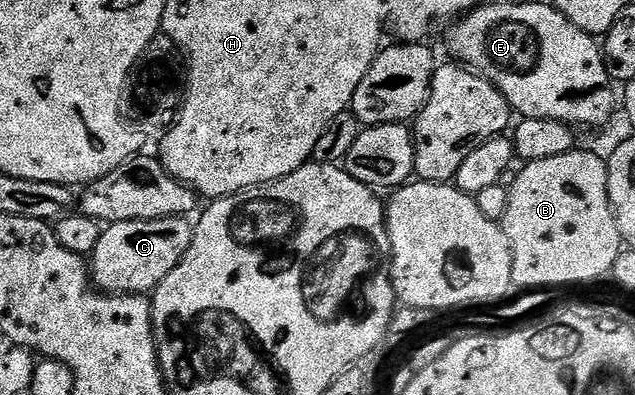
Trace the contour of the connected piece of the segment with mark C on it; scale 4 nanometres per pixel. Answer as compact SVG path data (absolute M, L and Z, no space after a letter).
M180 215L164 217L163 219L111 223L103 230L100 241L96 241L94 254L88 259L93 282L108 293L132 295L153 292L154 288L158 286L158 282L164 277L168 277L168 273L172 273L172 269L176 269L176 265L185 257L193 236L194 228L191 220Z

